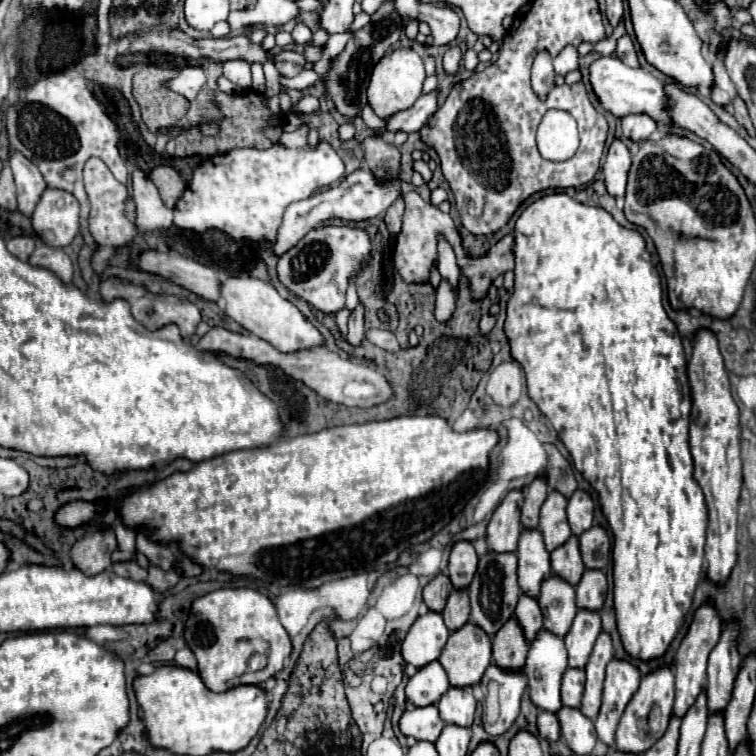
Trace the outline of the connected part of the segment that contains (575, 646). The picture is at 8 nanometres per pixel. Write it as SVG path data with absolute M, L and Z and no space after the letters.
M577 612L569 634L565 636L565 648L569 652L571 668L585 668L595 646L597 636L601 634L599 612Z

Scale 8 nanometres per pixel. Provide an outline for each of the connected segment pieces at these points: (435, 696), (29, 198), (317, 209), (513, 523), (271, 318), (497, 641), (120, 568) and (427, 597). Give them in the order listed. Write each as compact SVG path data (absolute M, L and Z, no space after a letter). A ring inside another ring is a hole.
M439 662L427 664L425 668L419 668L413 678L407 682L407 700L417 706L431 706L437 704L439 698L449 690L449 680L445 676L445 670Z
M21 154L11 156L11 170L15 176L15 184L17 184L19 212L29 218L33 214L37 202L41 200L43 192L47 190L47 184L43 180L39 168Z
M355 170L353 174L345 176L339 184L333 184L321 192L315 192L313 196L293 202L287 210L285 210L285 218L283 224L279 228L279 236L277 242L273 244L275 254L285 254L289 248L293 248L309 230L321 226L327 220L339 218L341 222L361 222L361 220L369 220L379 216L381 212L385 212L401 194L399 184L395 180L377 180L369 170Z
M521 490L509 492L503 502L493 512L489 526L487 526L487 548L489 552L515 552L519 536L523 532L521 528L521 504L523 494Z
M245 274L233 276L223 282L221 296L227 300L225 312L229 318L233 318L251 334L275 346L279 352L291 354L301 348L319 348L325 344L325 336L311 324L311 320L293 302L279 296L279 292L269 282L249 278Z
M513 618L493 638L493 664L503 670L519 672L525 666L527 650L529 650L529 644L527 644L517 620Z
M125 560L113 564L113 572L119 576L127 576L133 580L147 580L147 570L137 564L137 560Z
M445 574L435 576L425 588L423 588L423 602L431 612L443 612L445 602L451 594L453 586L449 584L449 578Z

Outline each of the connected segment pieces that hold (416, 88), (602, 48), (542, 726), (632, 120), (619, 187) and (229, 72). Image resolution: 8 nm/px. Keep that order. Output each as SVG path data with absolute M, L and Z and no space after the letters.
M399 48L383 56L377 64L377 68L371 74L369 86L367 86L367 98L371 108L379 118L389 118L395 112L407 110L413 106L413 102L421 96L423 92L423 82L425 82L425 70L423 70L423 60L413 48Z
M624 18L621 20L619 28L615 28L609 38L603 38L601 42L595 44L595 52L599 52L601 56L611 56L615 52L619 36L623 36L623 34L625 34Z
M539 712L537 716L537 730L539 736L549 740L549 742L557 742L559 740L559 722L557 716L551 712Z
M637 114L637 116L625 116L621 128L623 128L623 138L629 138L633 142L645 142L657 130L657 124L649 116Z
M615 140L609 146L609 152L603 164L603 174L605 174L607 192L617 200L625 198L625 184L627 184L629 168L631 168L631 154L621 140Z
M243 58L227 60L223 64L223 76L227 76L231 82L235 82L243 88L251 86L251 68L249 68L249 62Z

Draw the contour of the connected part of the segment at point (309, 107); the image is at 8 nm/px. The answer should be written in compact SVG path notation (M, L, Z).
M305 96L289 111L289 114L309 114L319 108L319 100L314 96Z

